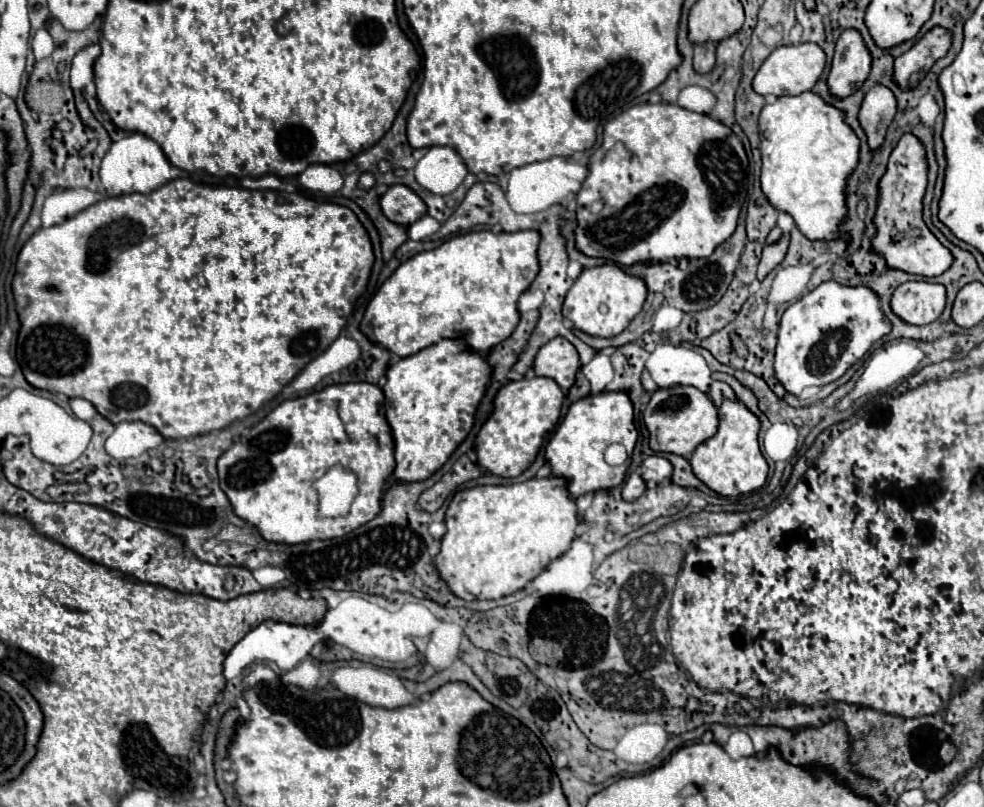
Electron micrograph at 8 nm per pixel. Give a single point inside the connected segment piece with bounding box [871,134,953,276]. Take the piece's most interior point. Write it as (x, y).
(901, 237)

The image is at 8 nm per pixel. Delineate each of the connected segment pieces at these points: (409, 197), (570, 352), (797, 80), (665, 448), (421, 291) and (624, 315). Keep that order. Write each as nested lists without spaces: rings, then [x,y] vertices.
[[[395,184],[381,196],[381,210],[383,214],[401,226],[411,226],[421,216],[425,216],[427,206],[425,202],[407,186]]]
[[[553,338],[535,356],[533,370],[537,376],[553,378],[563,392],[567,392],[575,382],[575,372],[579,370],[579,356],[571,342],[565,338]]]
[[[805,42],[805,44],[791,44],[791,46],[779,46],[773,50],[765,62],[761,64],[759,72],[753,78],[753,90],[761,96],[795,96],[801,92],[807,92],[815,86],[815,82],[821,76],[825,64],[825,54],[817,44]]]
[[[675,386],[655,390],[643,412],[643,422],[649,432],[649,446],[653,452],[671,452],[687,458],[701,442],[717,434],[717,408],[707,394],[693,386]]]
[[[469,232],[465,236],[455,236],[435,250],[419,252],[417,256],[405,260],[377,290],[373,300],[367,304],[359,330],[373,344],[381,344],[389,352],[405,358],[417,354],[419,350],[437,344],[443,338],[465,340],[467,348],[477,354],[487,354],[493,346],[509,338],[519,322],[517,300],[529,288],[539,272],[537,264],[537,244],[539,232]]]
[[[597,266],[579,274],[565,296],[561,312],[563,318],[567,318],[577,330],[599,338],[613,338],[621,334],[639,314],[645,296],[647,290],[641,278],[627,276],[619,266]]]

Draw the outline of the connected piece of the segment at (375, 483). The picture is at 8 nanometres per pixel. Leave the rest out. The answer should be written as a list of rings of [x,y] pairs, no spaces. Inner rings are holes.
[[[369,382],[333,384],[307,396],[281,402],[271,414],[255,424],[249,434],[241,436],[241,440],[225,450],[217,460],[219,484],[229,498],[233,512],[247,524],[257,528],[257,532],[265,540],[281,544],[337,538],[369,522],[381,510],[381,494],[393,468],[393,438],[391,428],[383,416],[383,390]],[[329,466],[345,466],[345,470],[353,470],[353,474],[357,474],[359,494],[345,518],[321,518],[317,514],[317,490],[313,490],[313,482],[321,478],[321,474],[325,474]]]

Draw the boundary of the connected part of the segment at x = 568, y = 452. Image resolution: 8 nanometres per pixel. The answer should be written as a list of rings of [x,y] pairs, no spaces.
[[[601,392],[597,396],[587,396],[571,404],[567,416],[551,436],[545,448],[545,462],[551,466],[551,476],[567,478],[569,498],[579,498],[589,492],[613,490],[617,488],[629,468],[629,460],[621,466],[609,466],[603,452],[609,444],[623,444],[631,456],[637,442],[637,430],[633,426],[633,404],[625,392]]]

